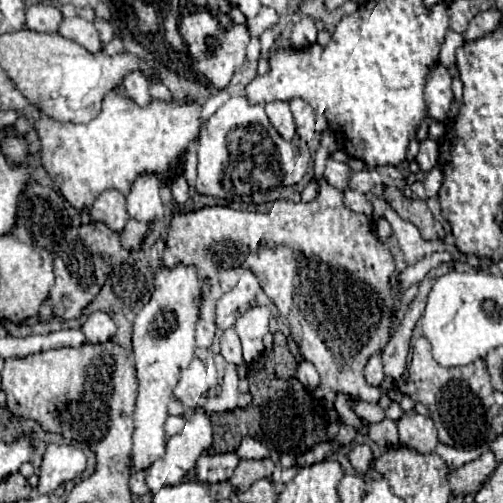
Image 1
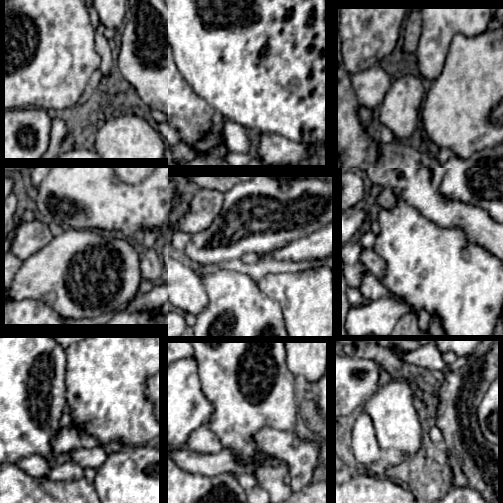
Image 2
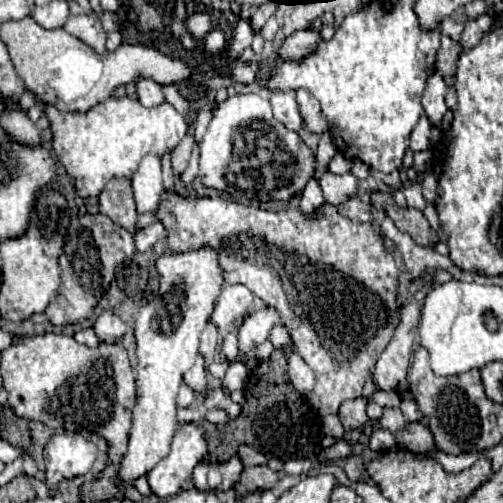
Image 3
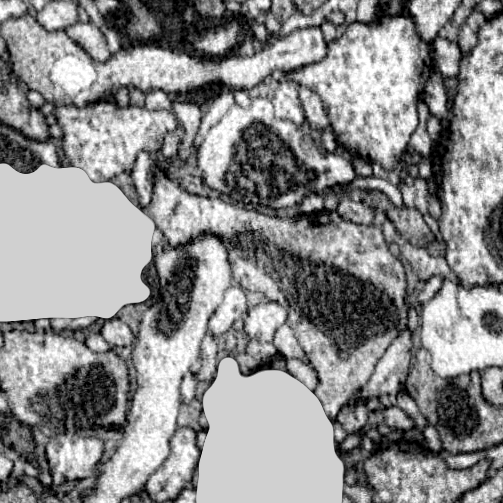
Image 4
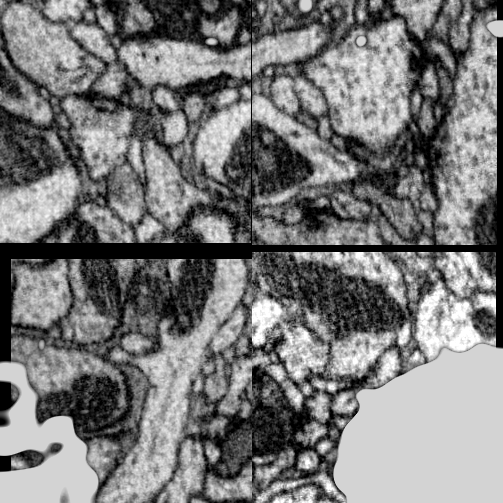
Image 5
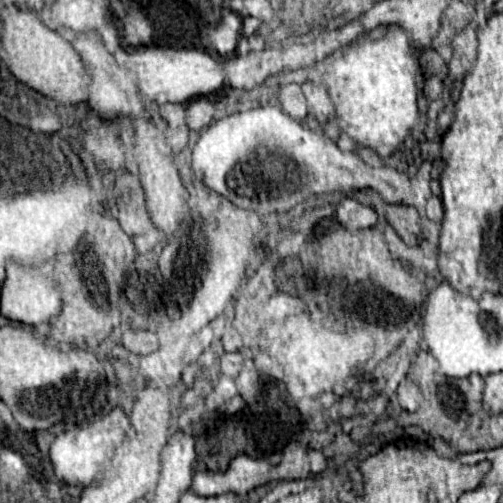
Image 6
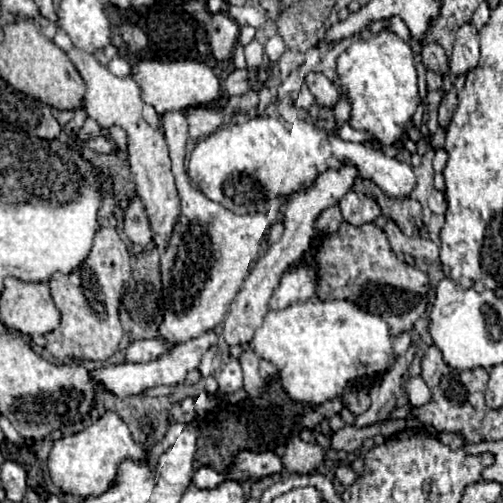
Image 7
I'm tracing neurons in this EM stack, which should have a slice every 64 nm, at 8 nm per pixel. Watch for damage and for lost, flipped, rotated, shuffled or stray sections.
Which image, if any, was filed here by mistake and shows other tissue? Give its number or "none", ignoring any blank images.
2

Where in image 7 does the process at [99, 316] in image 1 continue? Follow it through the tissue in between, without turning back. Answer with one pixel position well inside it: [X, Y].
[138, 351]

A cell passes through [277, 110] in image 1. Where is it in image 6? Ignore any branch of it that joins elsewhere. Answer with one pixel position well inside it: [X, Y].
[294, 104]

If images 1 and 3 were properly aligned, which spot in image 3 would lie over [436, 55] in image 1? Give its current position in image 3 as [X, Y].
[433, 62]

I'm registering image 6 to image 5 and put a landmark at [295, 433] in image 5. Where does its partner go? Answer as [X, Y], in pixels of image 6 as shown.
[302, 434]

